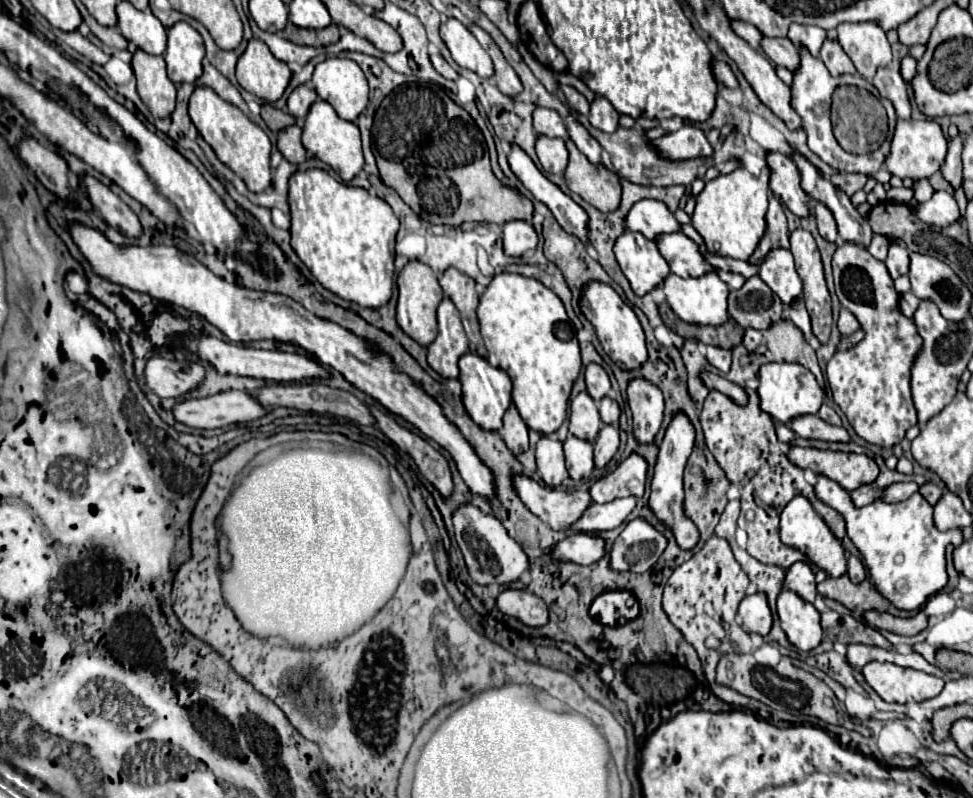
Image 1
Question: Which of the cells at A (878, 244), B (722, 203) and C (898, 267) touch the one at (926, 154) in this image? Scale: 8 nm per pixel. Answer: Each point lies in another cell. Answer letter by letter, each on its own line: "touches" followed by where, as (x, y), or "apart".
A: apart
B: apart
C: apart

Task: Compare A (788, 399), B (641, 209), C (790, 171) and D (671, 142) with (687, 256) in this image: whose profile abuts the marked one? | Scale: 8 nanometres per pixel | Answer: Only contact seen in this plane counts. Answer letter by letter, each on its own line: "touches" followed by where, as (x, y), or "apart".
A: apart
B: touches (666, 233)
C: apart
D: apart

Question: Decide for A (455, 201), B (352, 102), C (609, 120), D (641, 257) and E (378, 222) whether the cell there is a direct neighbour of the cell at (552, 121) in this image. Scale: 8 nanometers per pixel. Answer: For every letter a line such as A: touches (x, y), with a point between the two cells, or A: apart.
A: apart
B: apart
C: apart
D: apart
E: apart

